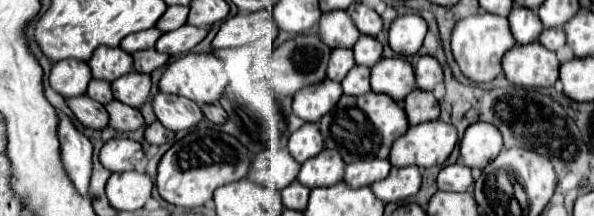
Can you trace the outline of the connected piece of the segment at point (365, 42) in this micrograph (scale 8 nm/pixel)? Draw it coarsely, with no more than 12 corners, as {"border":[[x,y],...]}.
{"border":[[362,34],[352,50],[356,64],[374,66],[382,44]]}

